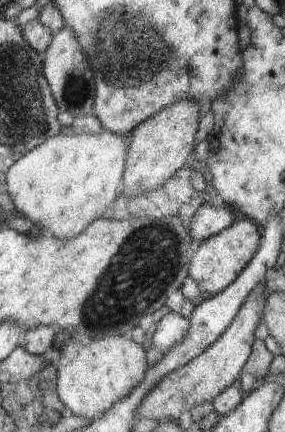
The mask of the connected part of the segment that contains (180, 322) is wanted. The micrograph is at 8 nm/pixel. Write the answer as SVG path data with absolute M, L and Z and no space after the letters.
M169 312L158 320L158 327L153 329L153 346L162 350L163 355L166 354L184 340L184 336L188 334L188 326L189 322L180 313Z

